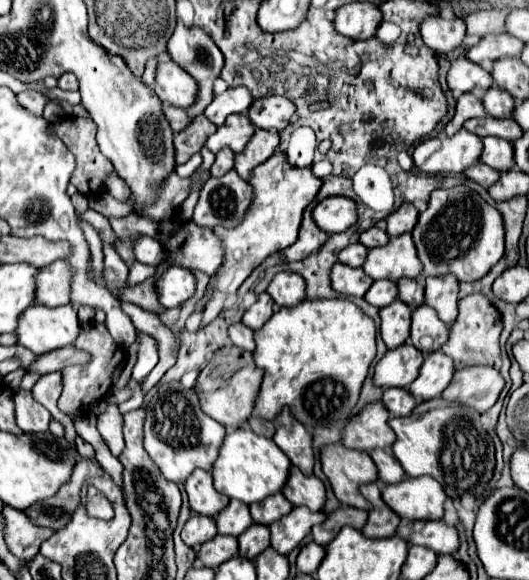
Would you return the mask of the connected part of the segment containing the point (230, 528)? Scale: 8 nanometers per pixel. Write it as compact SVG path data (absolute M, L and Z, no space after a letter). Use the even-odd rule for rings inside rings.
M231 499L229 505L215 517L217 523L217 531L221 535L241 535L251 523L251 515L249 515L249 507L237 499Z

